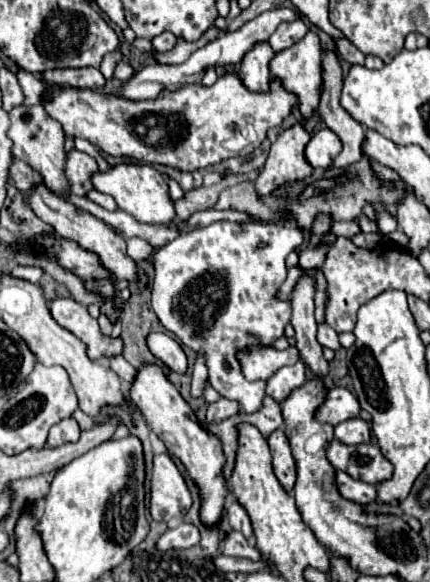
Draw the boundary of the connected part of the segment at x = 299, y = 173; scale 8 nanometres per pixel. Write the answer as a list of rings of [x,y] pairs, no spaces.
[[[293,124],[277,136],[277,142],[271,144],[265,166],[255,180],[255,188],[261,196],[271,194],[281,184],[303,180],[313,174],[313,166],[303,154],[309,140],[311,134],[303,124]]]

